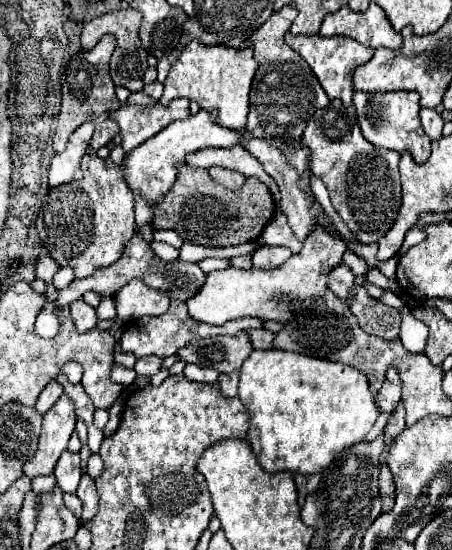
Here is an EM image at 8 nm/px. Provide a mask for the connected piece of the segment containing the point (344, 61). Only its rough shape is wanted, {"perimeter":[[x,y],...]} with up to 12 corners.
{"perimeter":[[286,33],[330,99],[352,105],[352,73],[374,49],[352,37]]}

